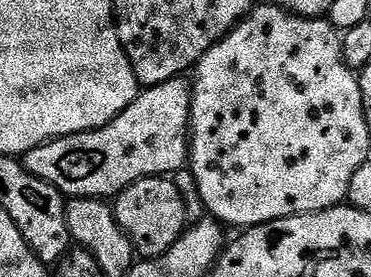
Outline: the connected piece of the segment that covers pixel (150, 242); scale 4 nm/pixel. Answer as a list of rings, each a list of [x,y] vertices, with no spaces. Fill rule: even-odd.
[[[164,176],[143,178],[127,186],[115,197],[113,213],[117,215],[121,229],[131,238],[136,255],[141,258],[159,257],[175,246],[177,239],[185,233],[189,220],[176,179]]]

